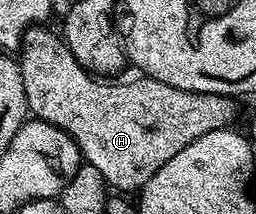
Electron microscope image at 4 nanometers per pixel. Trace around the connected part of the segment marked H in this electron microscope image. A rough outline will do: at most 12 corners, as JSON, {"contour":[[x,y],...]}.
{"contour":[[28,28],[30,115],[135,194],[236,123],[230,96],[106,84],[62,35]]}

